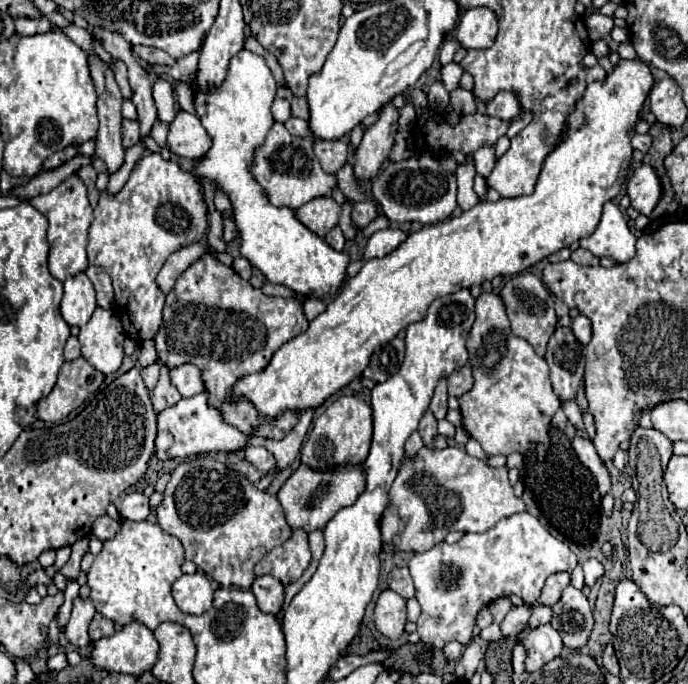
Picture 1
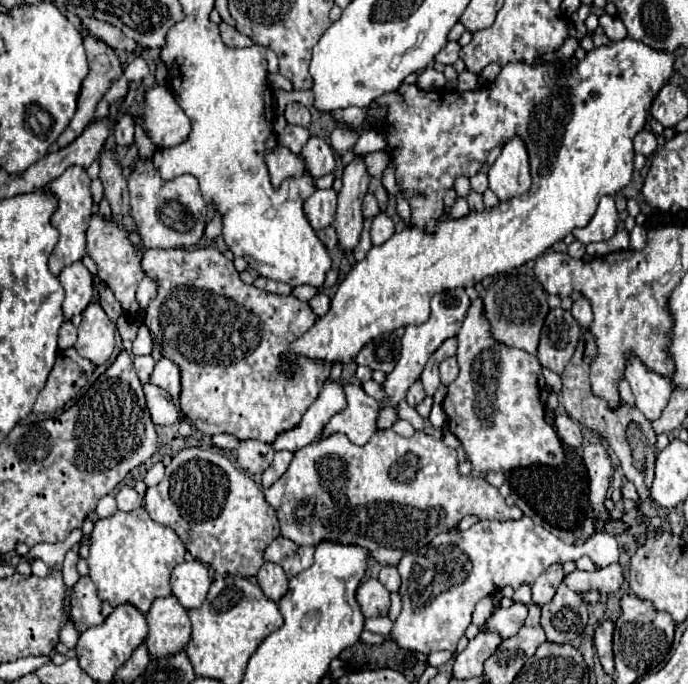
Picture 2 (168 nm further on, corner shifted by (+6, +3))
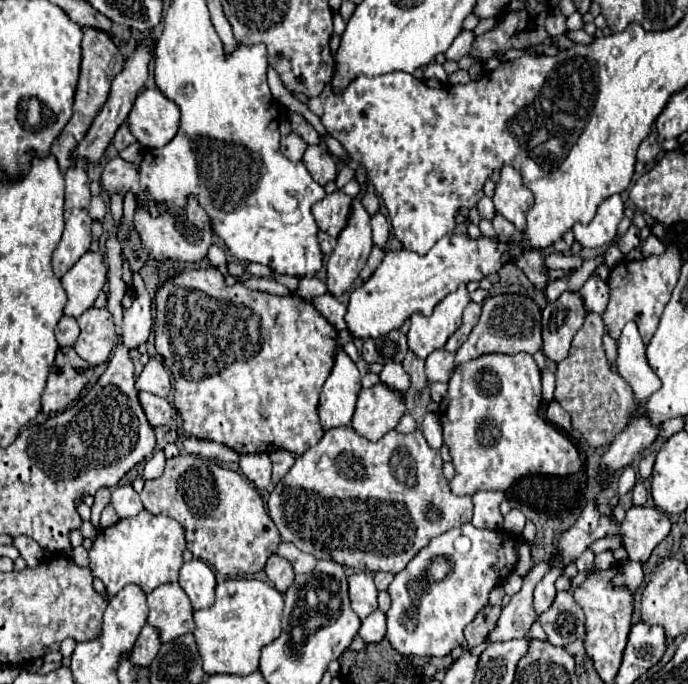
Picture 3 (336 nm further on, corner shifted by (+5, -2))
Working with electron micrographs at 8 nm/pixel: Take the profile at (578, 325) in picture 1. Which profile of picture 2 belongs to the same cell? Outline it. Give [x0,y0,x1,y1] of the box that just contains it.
[571,299,593,329]

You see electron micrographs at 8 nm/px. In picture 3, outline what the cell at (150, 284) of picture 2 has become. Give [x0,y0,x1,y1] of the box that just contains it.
[122,270,152,348]

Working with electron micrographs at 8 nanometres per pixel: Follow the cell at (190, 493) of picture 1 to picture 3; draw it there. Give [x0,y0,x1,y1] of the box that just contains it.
[140,454,280,578]

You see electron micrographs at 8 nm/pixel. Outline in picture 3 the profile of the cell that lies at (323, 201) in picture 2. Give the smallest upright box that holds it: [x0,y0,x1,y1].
[312,190,352,238]

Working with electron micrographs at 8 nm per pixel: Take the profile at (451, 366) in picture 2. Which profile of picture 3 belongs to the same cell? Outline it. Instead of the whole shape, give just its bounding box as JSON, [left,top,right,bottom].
[426,348,454,382]

